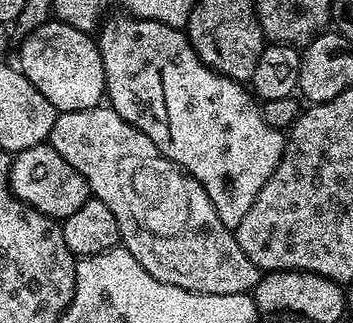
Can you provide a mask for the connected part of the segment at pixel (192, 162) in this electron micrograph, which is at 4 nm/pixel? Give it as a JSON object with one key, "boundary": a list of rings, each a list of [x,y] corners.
{"boundary":[[[109,17],[98,30],[107,105],[118,112],[122,120],[134,124],[138,132],[150,136],[162,156],[197,178],[210,196],[222,224],[235,232],[246,212],[250,212],[250,204],[254,204],[258,192],[262,192],[262,184],[266,184],[274,168],[278,168],[284,155],[285,135],[262,120],[257,99],[245,83],[214,72],[200,59],[183,29],[145,18],[120,17],[124,18]]]}

